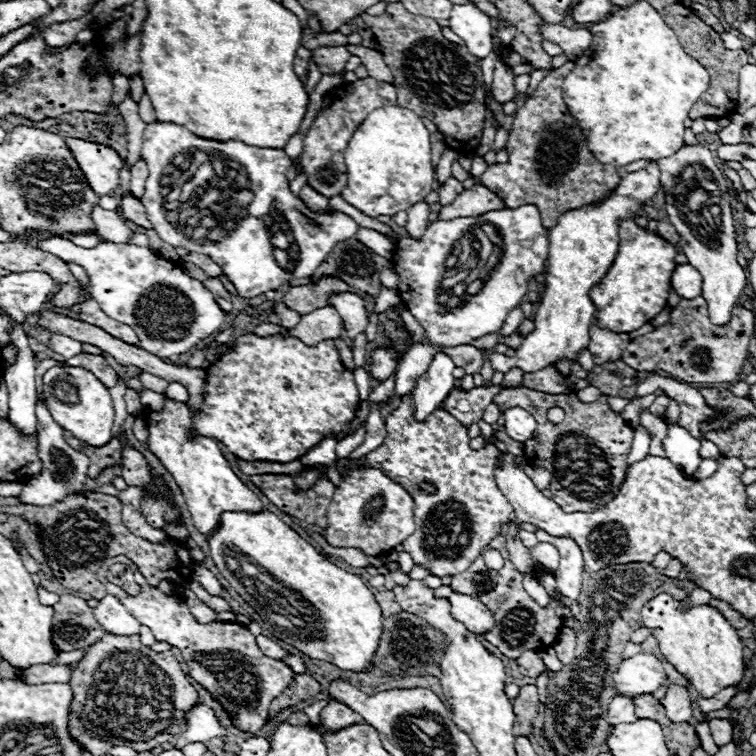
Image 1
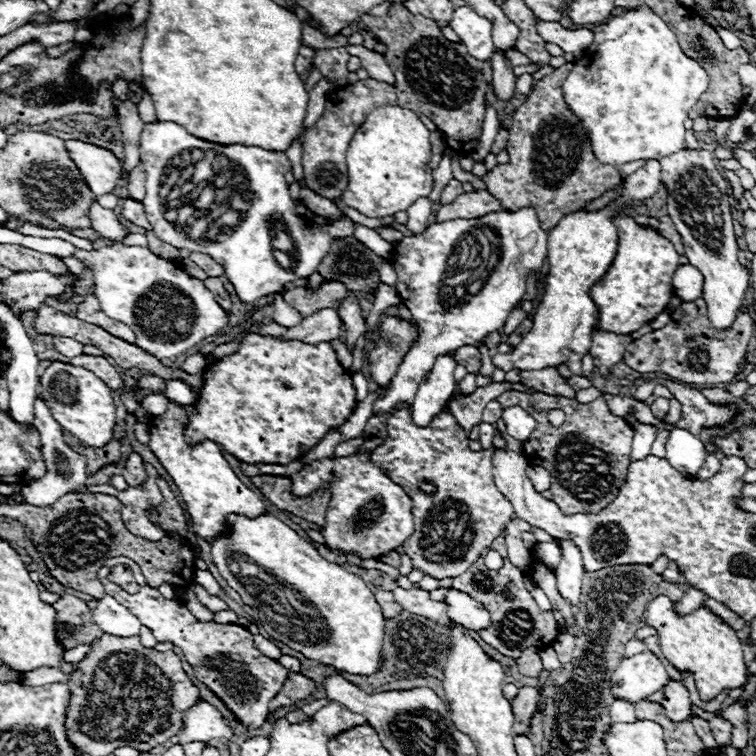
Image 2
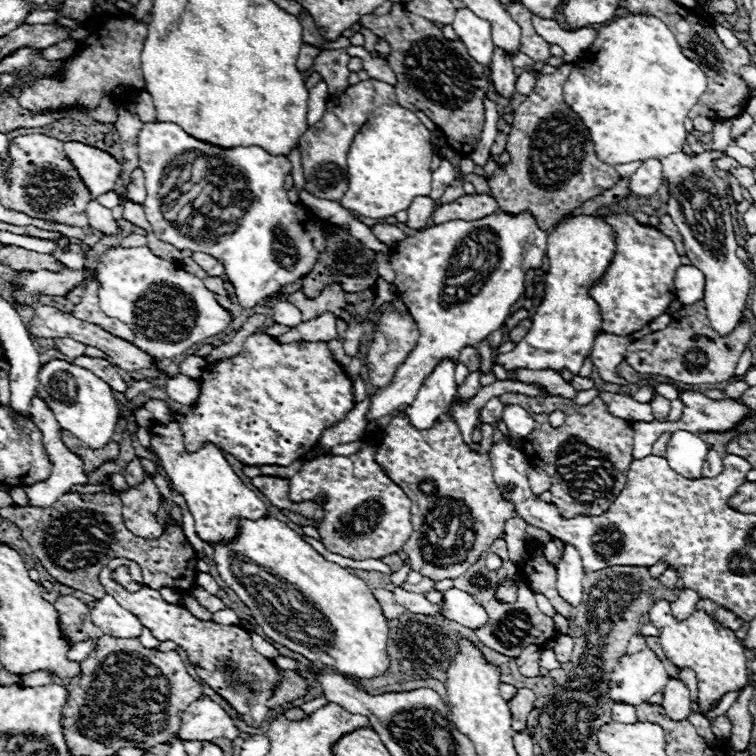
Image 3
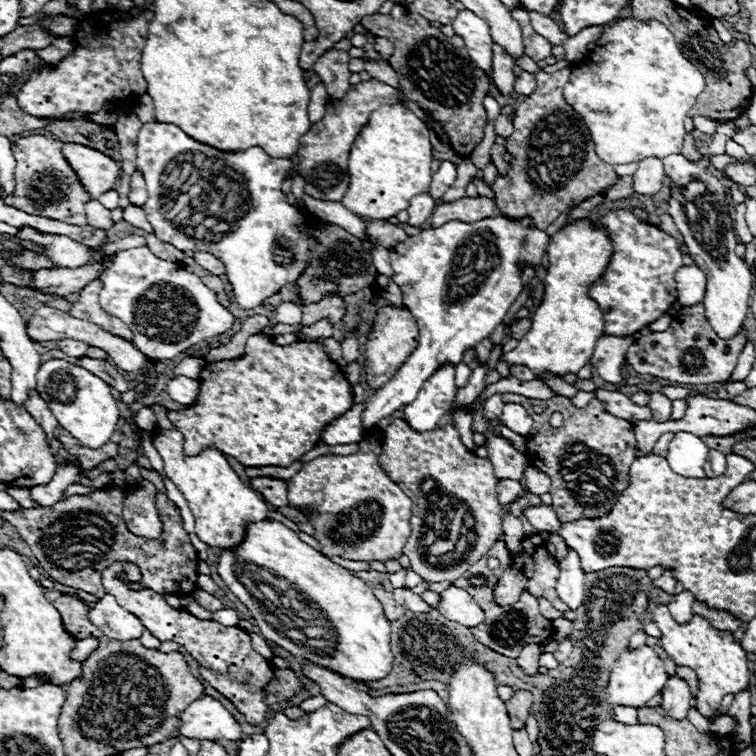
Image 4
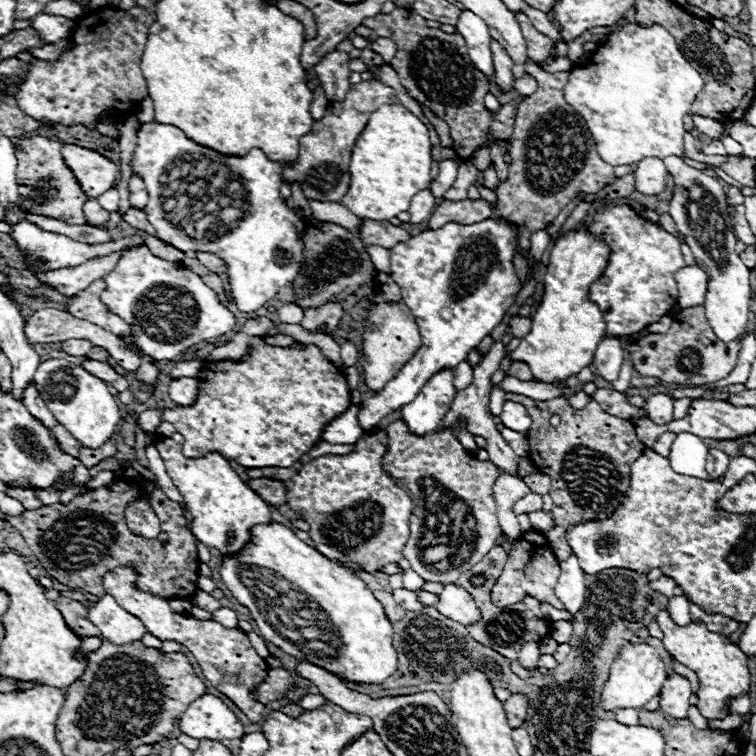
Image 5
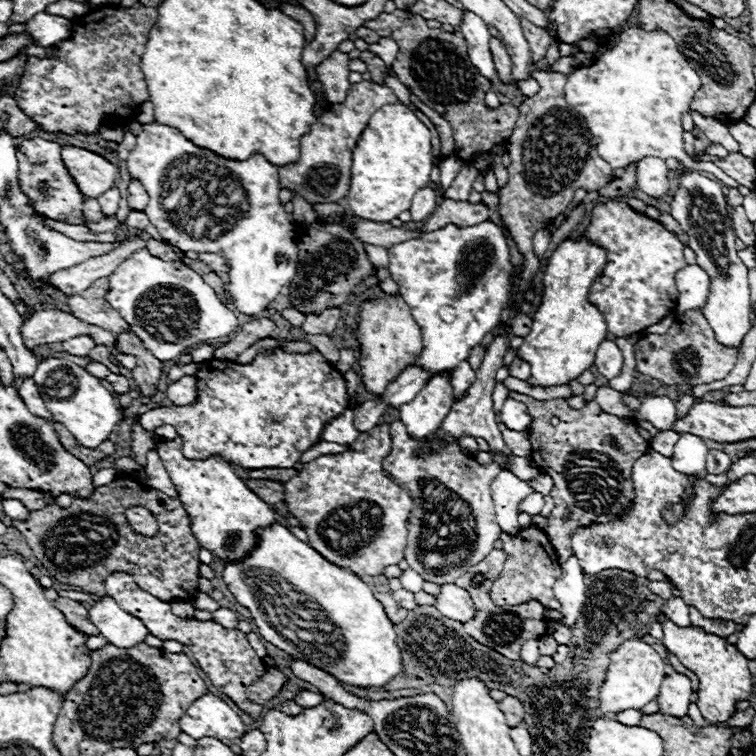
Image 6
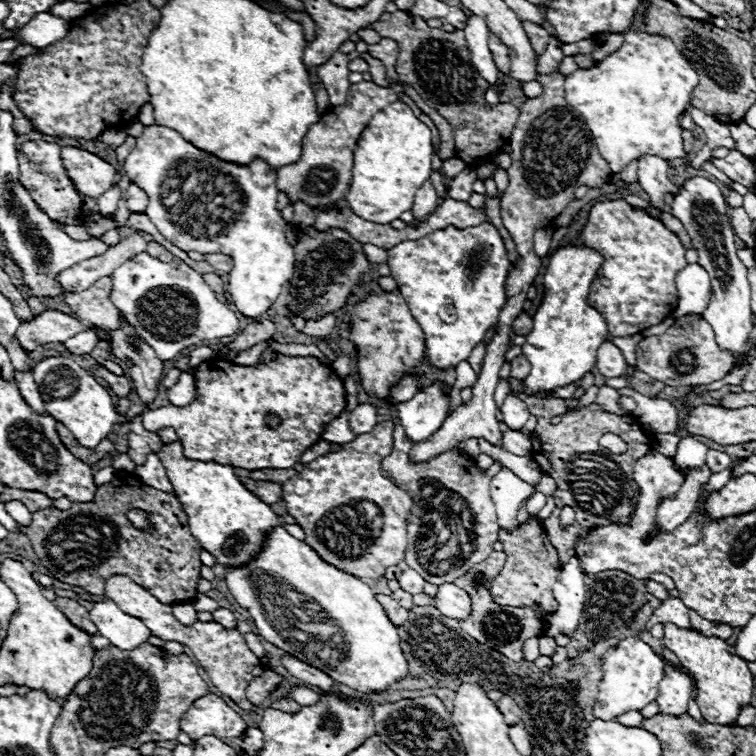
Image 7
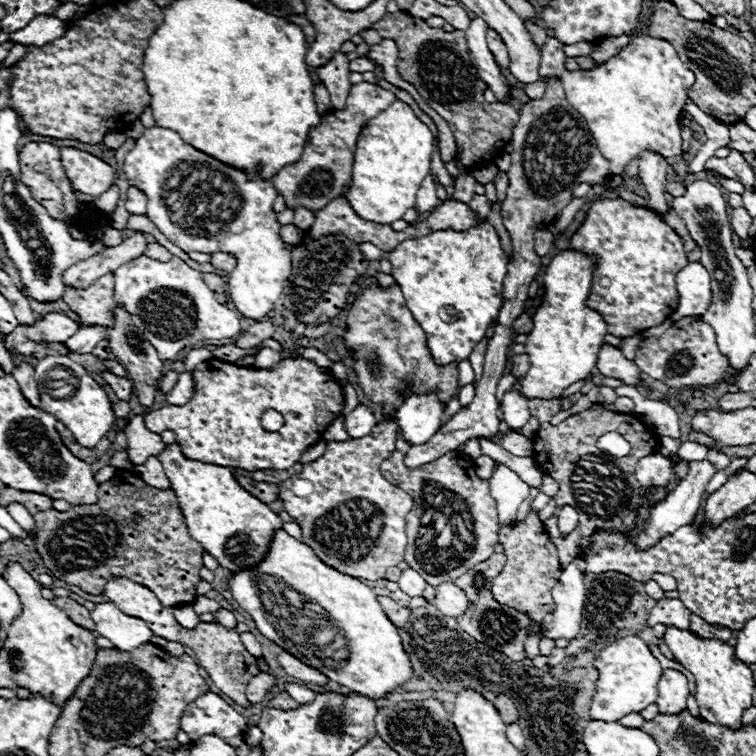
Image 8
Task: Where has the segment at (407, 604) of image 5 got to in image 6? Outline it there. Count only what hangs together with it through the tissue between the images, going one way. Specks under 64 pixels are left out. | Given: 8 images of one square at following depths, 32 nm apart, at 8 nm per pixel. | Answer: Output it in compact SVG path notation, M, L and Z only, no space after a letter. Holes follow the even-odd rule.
M396 590L396 592L392 592L392 596L394 596L394 600L402 606L402 608L406 608L406 610L412 610L412 608L416 608L418 604L414 602L414 594L412 592L406 592L406 590Z

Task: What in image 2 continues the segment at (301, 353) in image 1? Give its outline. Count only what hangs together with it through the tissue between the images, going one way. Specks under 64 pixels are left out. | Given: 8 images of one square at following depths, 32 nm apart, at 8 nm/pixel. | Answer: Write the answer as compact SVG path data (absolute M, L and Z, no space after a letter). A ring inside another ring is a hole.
M246 335L236 354L224 356L204 368L204 384L198 404L188 416L184 436L188 444L214 440L226 452L246 464L290 464L308 454L330 428L338 428L356 408L352 376L336 360L330 342L306 346L300 340L284 342L274 336Z

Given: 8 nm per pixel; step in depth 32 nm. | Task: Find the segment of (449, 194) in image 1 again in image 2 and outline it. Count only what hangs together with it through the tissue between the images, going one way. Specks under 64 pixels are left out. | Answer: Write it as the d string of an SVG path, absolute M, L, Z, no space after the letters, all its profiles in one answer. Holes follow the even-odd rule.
M450 180L448 186L442 190L440 204L450 204L450 202L456 200L462 192L464 192L464 190L462 190L462 182L458 182L458 180Z

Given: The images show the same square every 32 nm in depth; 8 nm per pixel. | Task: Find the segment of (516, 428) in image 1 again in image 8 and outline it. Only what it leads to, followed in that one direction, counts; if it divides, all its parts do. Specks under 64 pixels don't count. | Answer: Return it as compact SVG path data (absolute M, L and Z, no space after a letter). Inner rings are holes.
M512 386L502 400L502 418L508 422L510 428L522 428L528 418L530 418L530 410L528 410L528 400L520 394L518 386Z

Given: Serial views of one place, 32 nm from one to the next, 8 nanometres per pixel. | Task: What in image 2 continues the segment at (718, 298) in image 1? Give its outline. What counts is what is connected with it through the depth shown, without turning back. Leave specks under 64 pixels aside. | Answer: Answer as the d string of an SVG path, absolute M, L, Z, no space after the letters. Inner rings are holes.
M680 150L660 160L662 182L668 188L668 216L682 236L684 254L690 264L704 272L704 302L714 328L726 330L734 324L736 314L744 308L744 296L750 286L750 272L738 262L738 244L734 220L730 214L730 184L720 174L712 152Z

